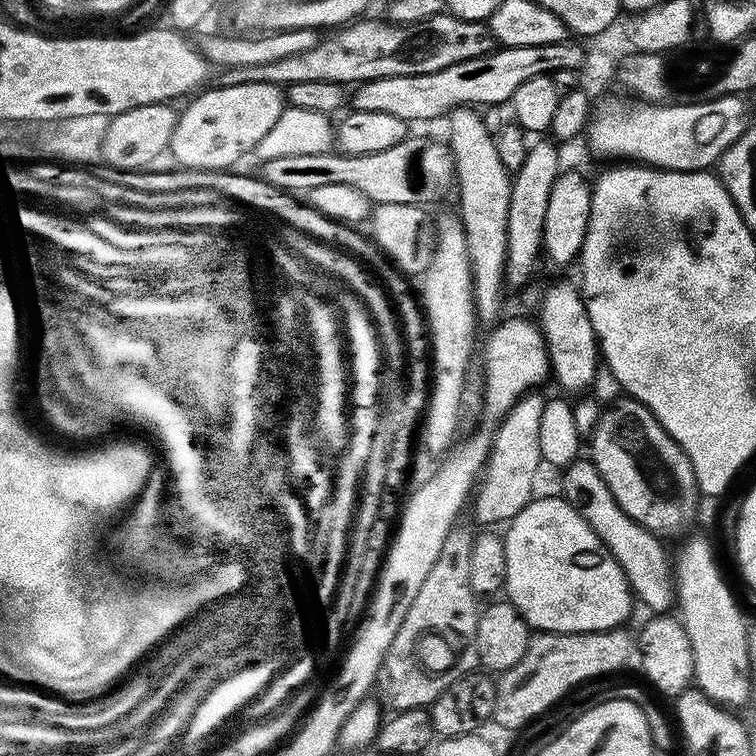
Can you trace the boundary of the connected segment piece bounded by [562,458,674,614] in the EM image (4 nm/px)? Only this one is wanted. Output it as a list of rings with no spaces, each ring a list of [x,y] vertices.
[[[577,458],[573,464],[563,469],[564,492],[563,499],[569,502],[578,502],[580,512],[586,518],[590,530],[598,534],[598,538],[612,552],[614,559],[620,563],[622,570],[632,585],[635,599],[640,600],[646,607],[652,608],[653,613],[664,614],[669,611],[668,607],[674,604],[674,564],[670,559],[670,552],[664,549],[665,541],[646,530],[610,494],[610,486],[598,474],[598,470],[592,465],[591,459]]]

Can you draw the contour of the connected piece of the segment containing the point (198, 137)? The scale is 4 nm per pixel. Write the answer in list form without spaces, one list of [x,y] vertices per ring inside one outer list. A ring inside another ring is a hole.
[[[239,84],[238,86],[215,86],[209,92],[201,91],[193,95],[188,101],[188,109],[181,111],[176,117],[176,129],[172,135],[170,145],[173,157],[177,159],[180,166],[186,168],[201,169],[223,169],[228,170],[233,167],[235,160],[240,160],[244,155],[251,153],[256,144],[262,142],[262,138],[270,133],[270,128],[278,120],[281,109],[276,108],[276,103],[281,103],[282,96],[279,91],[270,91],[266,84]]]

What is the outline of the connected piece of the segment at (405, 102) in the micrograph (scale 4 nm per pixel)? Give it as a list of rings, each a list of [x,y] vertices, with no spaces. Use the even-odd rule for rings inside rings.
[[[575,41],[554,43],[550,46],[499,47],[482,58],[455,63],[434,74],[396,75],[394,78],[368,80],[351,95],[351,107],[357,112],[391,114],[409,124],[443,117],[455,108],[500,104],[511,101],[514,91],[527,78],[555,74],[559,69],[578,70],[586,58],[587,49]]]

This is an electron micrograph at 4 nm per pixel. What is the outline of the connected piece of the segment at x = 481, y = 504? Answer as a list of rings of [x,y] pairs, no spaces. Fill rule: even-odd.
[[[525,394],[508,411],[494,432],[490,444],[488,462],[482,473],[482,479],[474,492],[472,512],[480,520],[493,520],[503,525],[511,522],[529,502],[534,499],[532,492],[536,488],[536,475],[542,469],[540,447],[538,446],[538,425],[542,423],[542,410],[545,397],[540,394]]]

